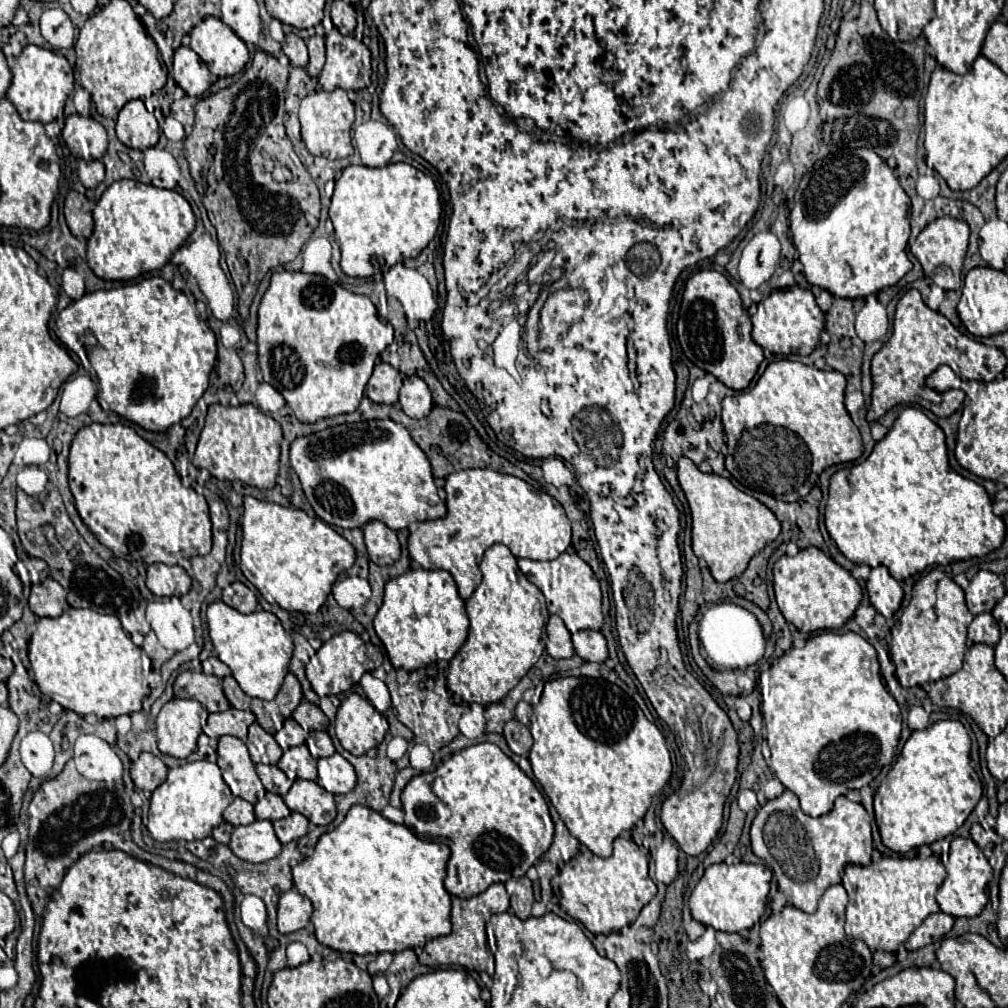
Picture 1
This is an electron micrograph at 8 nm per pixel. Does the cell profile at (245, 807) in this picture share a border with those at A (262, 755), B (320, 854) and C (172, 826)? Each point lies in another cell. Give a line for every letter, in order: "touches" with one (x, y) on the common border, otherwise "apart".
A: apart
B: apart
C: touches (226, 808)

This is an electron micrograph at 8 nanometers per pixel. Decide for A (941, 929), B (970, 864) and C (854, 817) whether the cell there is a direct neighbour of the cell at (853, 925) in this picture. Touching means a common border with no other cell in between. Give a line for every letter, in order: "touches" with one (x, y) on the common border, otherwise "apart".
A: touches (920, 924)
B: touches (938, 889)
C: touches (852, 864)

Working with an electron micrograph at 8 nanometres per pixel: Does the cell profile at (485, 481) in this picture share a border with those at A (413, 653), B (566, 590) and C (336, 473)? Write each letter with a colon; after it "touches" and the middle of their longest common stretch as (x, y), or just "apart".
A: touches (448, 572)
B: touches (545, 560)
C: touches (432, 520)

